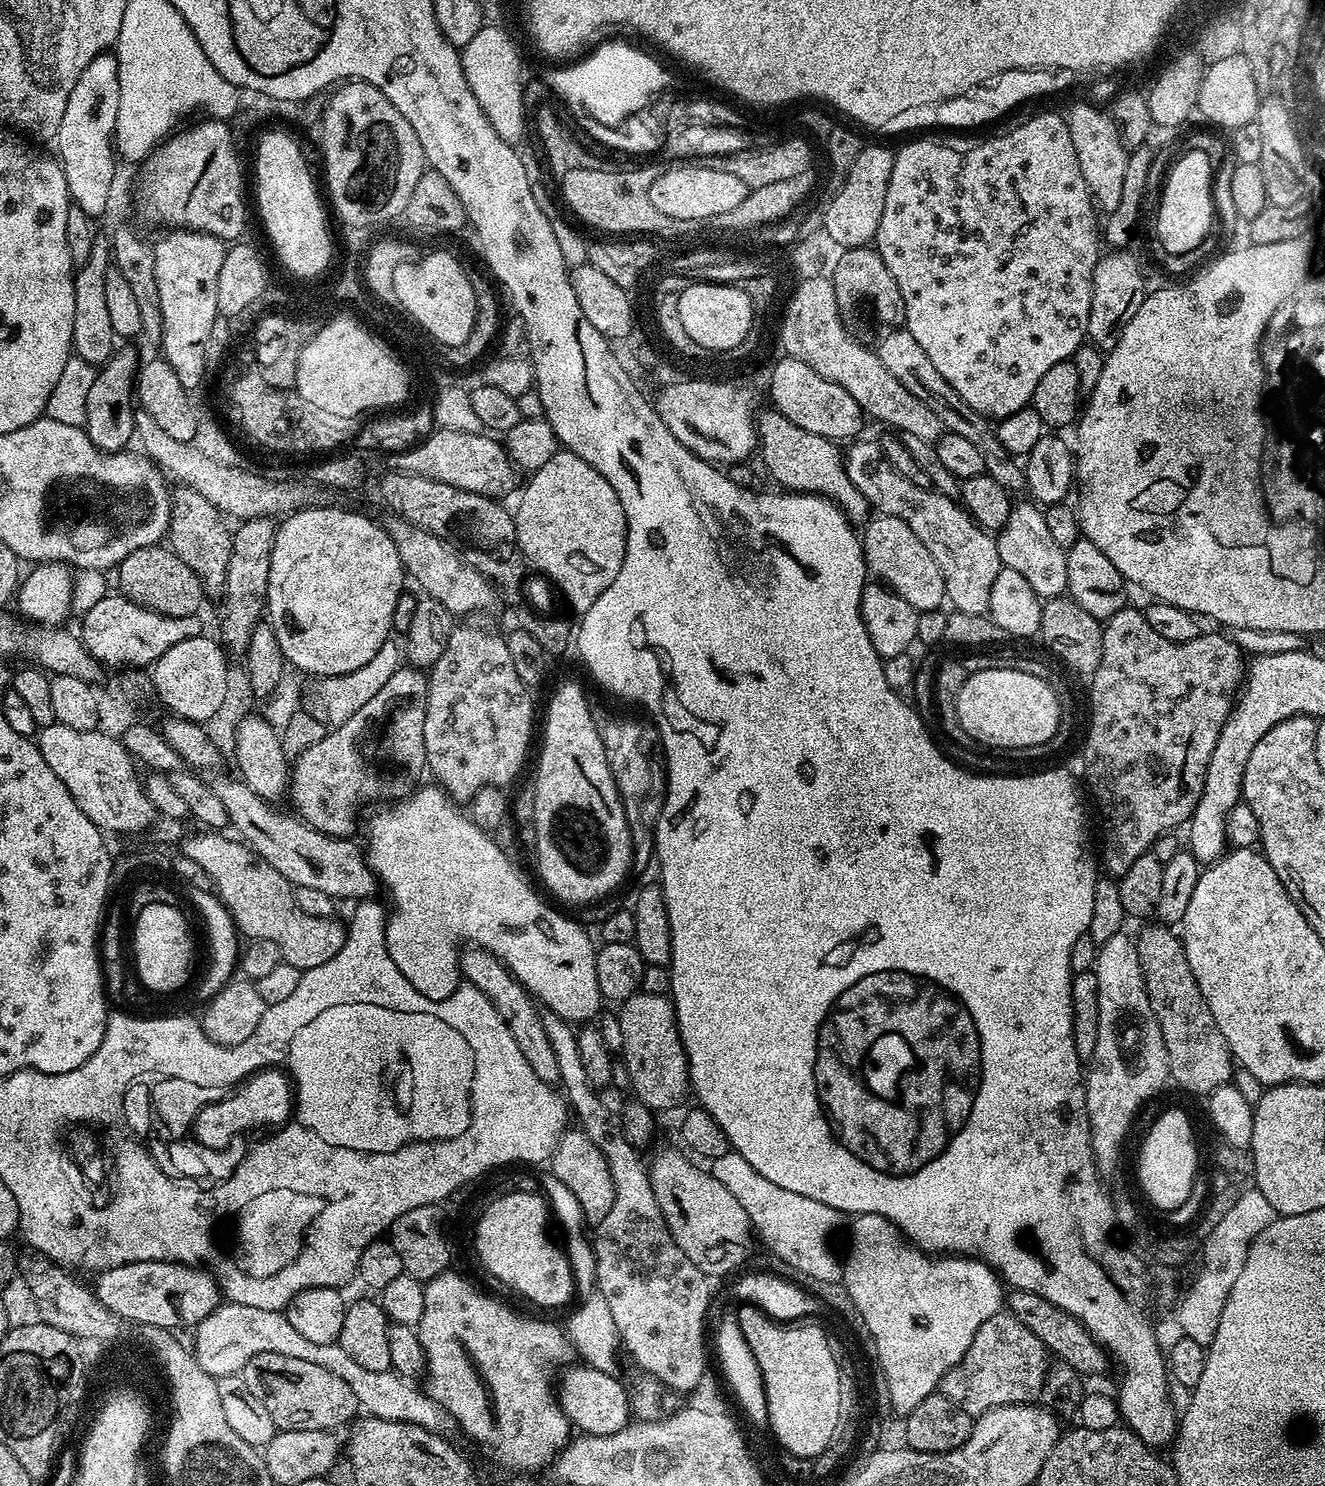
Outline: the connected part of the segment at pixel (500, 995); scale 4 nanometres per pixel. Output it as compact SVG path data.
M473 947L471 951L465 956L463 953L459 957L459 975L467 983L482 990L482 994L486 994L486 998L492 1003L494 1010L498 1010L502 1022L506 1022L510 1034L514 1034L514 1042L518 1042L518 1050L522 1050L522 1054L526 1054L526 1060L530 1062L530 1066L538 1074L538 1078L542 1078L542 1082L555 1085L559 1081L558 1063L554 1056L554 1049L550 1046L549 1039L546 1038L541 1018L542 1012L537 1001L493 952L477 947Z

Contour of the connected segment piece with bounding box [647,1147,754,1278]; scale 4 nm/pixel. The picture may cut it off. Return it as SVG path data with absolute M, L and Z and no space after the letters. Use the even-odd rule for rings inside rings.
M676 1148L658 1149L652 1156L652 1164L650 1160L647 1165L654 1197L674 1242L686 1254L686 1258L709 1277L724 1276L742 1267L744 1259L751 1254L752 1240L754 1244L752 1223L746 1210L738 1206L738 1198L734 1198L734 1194L730 1194L730 1190L726 1190L726 1186L722 1186L722 1182L718 1182L707 1167L694 1162L691 1155Z

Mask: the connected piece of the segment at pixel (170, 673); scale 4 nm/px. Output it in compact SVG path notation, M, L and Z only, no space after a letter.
M207 634L191 636L170 650L159 653L155 664L151 665L155 699L160 699L177 716L185 716L190 722L206 725L218 711L226 693L226 676L230 667L225 649Z

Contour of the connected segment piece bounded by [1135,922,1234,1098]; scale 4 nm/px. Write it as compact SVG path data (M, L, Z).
M1160 922L1155 923L1146 925L1140 936L1135 937L1135 941L1146 994L1150 998L1150 1010L1154 1010L1154 1018L1158 1018L1162 1042L1168 1051L1168 1075L1173 1085L1176 1083L1178 1087L1204 1098L1209 1092L1218 1090L1218 1086L1233 1079L1232 1052L1228 1049L1226 1038L1222 1038L1222 1030L1218 1030L1218 1022L1214 1022L1214 1014L1210 1014L1210 1006L1206 1006L1206 998L1202 998L1202 990L1198 990L1194 970L1190 970L1190 962L1186 958L1183 939L1177 933L1175 936L1171 927Z

